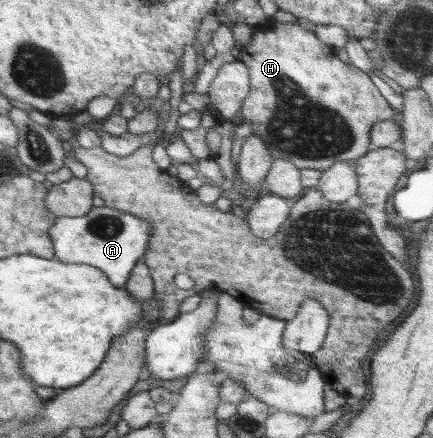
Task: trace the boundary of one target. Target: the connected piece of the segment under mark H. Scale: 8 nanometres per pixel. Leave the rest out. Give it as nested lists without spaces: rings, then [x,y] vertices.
[[[277,23],[267,31],[255,33],[246,47],[238,47],[241,62],[250,73],[250,90],[243,100],[243,123],[251,125],[252,134],[263,140],[272,159],[290,161],[299,169],[323,171],[337,161],[352,161],[371,149],[370,133],[377,122],[397,118],[398,113],[381,96],[369,76],[351,64],[343,63],[336,50],[321,42],[299,24]]]

